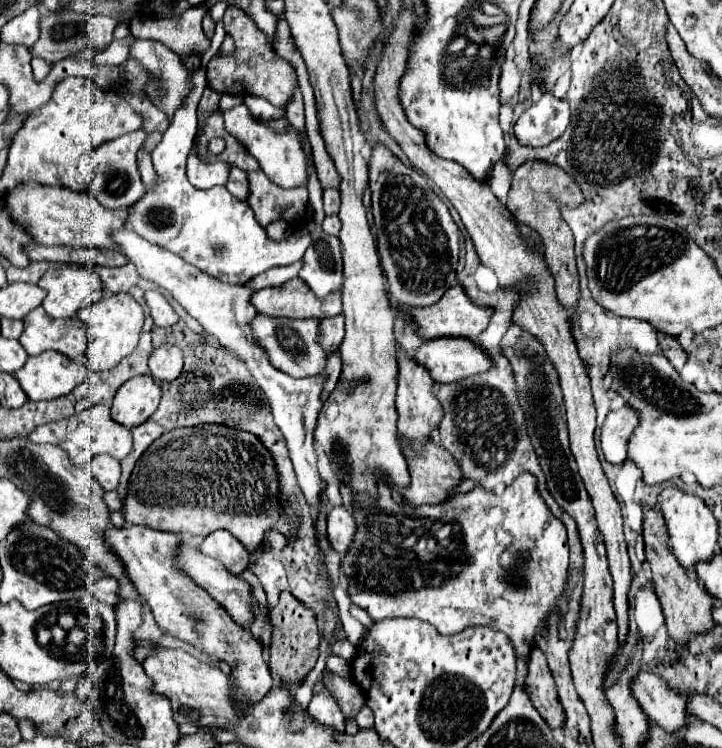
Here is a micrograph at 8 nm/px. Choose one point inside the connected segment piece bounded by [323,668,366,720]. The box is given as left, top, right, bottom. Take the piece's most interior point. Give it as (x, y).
(349, 696)

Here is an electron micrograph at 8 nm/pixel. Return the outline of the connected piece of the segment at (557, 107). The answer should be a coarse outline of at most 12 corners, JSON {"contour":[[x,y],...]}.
{"contour":[[542,95],[514,137],[524,147],[558,139],[570,123],[566,101]]}

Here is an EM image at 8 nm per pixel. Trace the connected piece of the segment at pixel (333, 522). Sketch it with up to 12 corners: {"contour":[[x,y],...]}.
{"contour":[[344,507],[328,513],[328,541],[344,555],[356,523]]}

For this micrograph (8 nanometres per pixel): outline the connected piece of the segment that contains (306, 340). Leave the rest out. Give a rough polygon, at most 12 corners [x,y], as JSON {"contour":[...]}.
{"contour":[[256,315],[254,341],[290,377],[326,367],[316,321]]}

